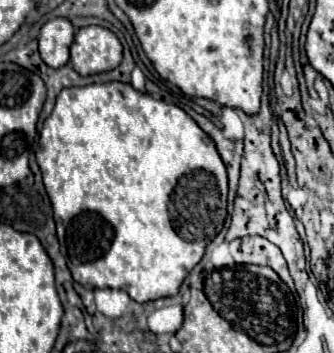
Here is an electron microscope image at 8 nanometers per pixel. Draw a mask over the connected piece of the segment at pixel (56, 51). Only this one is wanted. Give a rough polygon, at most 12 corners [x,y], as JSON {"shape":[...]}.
{"shape":[[56,17],[38,35],[42,61],[52,69],[68,63],[74,27]]}

